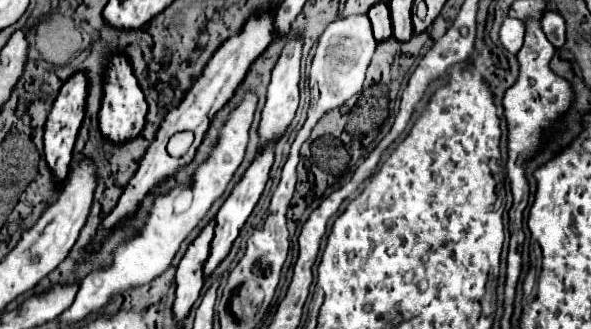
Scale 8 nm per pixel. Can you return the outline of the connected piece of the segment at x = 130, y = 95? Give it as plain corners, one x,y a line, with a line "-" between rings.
116,56
110,62
108,74
106,74
106,86
104,86
104,98
102,98
102,110
98,114
100,118
100,132
102,136
112,144
124,144
134,138
138,138
144,130
148,114
148,104
144,98
142,88
138,86
138,80
132,74
132,68
124,56

